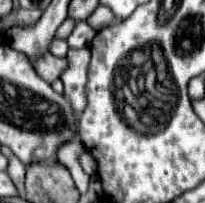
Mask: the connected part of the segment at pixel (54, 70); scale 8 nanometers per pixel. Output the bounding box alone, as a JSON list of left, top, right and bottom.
[34,52,68,84]

